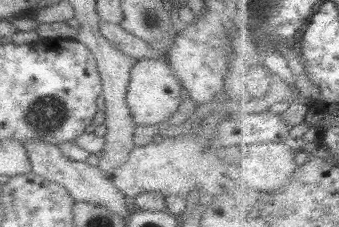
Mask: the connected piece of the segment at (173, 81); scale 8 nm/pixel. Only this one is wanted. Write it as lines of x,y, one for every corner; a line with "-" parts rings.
153,56
151,59
140,59
130,68
126,90
126,105
130,109
130,117
135,125
157,125
167,122
176,112
178,104
184,98
184,90
173,70
163,59

